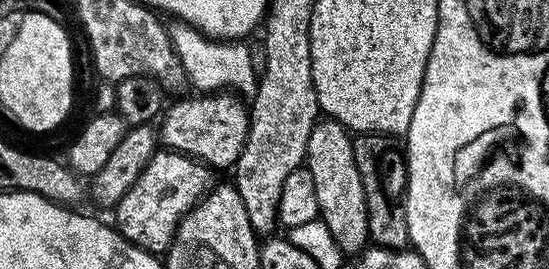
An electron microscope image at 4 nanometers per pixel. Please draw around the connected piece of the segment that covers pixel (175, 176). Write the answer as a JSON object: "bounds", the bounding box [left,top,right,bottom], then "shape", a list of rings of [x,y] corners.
{"bounds":[114,149,213,253],"shape":[[[157,149],[138,173],[138,181],[121,197],[114,208],[114,226],[136,247],[153,253],[167,252],[176,236],[176,226],[208,194],[213,186],[213,172],[199,159],[177,151]]]}

